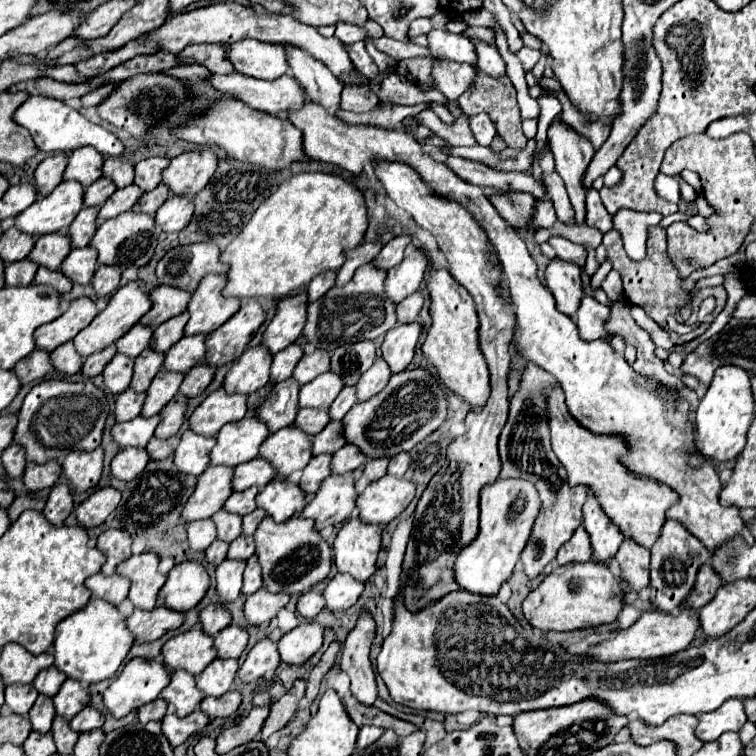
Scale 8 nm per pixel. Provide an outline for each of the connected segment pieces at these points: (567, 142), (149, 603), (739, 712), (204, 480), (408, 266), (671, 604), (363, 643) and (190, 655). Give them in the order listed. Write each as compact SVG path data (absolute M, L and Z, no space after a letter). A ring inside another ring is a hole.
M555 120L549 126L549 148L555 156L555 170L563 178L575 208L577 224L585 224L585 188L581 184L581 176L585 174L595 150L587 136L579 134L563 120Z
M143 552L133 554L117 566L117 574L131 580L129 600L135 604L135 608L151 610L153 606L157 606L157 594L165 584L165 576L157 570L157 564L157 554Z
M727 700L725 704L721 704L721 708L699 716L695 736L701 742L713 742L727 730L739 732L739 728L745 724L745 720L747 720L747 716L745 716L741 700Z
M209 466L197 482L197 488L183 508L187 522L211 518L233 492L233 466Z
M423 248L413 250L401 264L389 270L385 280L387 296L395 302L401 302L405 296L413 294L419 288L427 266L429 266L427 252Z
M667 520L651 548L651 602L665 612L677 610L681 600L689 594L689 588L693 588L697 568L707 562L709 556L711 552L695 536L685 532L685 528L681 528L675 520Z
M363 612L359 616L357 626L349 632L345 640L341 658L341 670L347 672L351 678L351 694L365 706L373 706L377 700L377 682L369 660L369 648L373 636L375 636L375 622L369 612Z
M187 630L173 636L163 646L163 662L169 670L187 670L193 674L203 672L203 668L217 658L213 648L213 638L203 630Z

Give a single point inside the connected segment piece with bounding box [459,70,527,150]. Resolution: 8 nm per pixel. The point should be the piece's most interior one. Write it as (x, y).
(495, 96)

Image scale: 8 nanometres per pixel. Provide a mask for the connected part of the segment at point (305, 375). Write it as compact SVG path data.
M315 350L311 354L305 354L299 360L299 364L297 364L295 372L293 372L293 378L297 382L301 382L301 384L307 384L315 376L327 372L329 368L331 368L331 356L329 356L329 352L327 350Z

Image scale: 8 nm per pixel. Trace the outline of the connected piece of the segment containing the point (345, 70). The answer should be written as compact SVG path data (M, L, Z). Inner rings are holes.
M217 2L205 8L197 8L191 12L183 12L183 14L175 14L173 18L169 18L161 28L141 36L141 40L153 40L157 42L163 50L167 52L181 52L185 46L189 44L199 44L199 42L211 42L211 44L231 44L237 42L241 38L255 38L261 42L287 42L287 44L297 44L299 48L307 50L313 58L321 60L331 72L333 76L339 74L349 74L355 70L355 66L349 60L349 54L345 52L343 44L331 36L325 38L317 32L317 28L313 26L305 26L301 22L297 22L293 16L283 16L283 14L265 14L263 10L251 8L251 6L241 6L241 4L233 4L233 2Z

